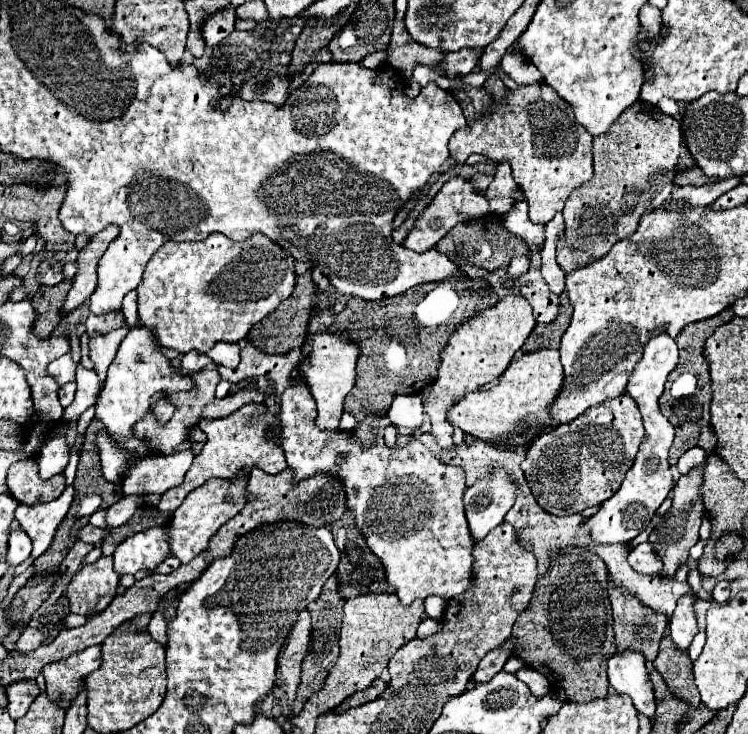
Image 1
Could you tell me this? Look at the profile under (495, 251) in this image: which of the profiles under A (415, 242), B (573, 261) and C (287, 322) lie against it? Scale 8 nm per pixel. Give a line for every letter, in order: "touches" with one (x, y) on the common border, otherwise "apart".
A: touches (459, 223)
B: apart
C: apart

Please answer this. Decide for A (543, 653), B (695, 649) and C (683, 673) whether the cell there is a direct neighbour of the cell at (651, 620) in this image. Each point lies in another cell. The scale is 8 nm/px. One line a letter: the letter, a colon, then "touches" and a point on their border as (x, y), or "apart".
A: touches (612, 618)
B: apart
C: touches (658, 650)

